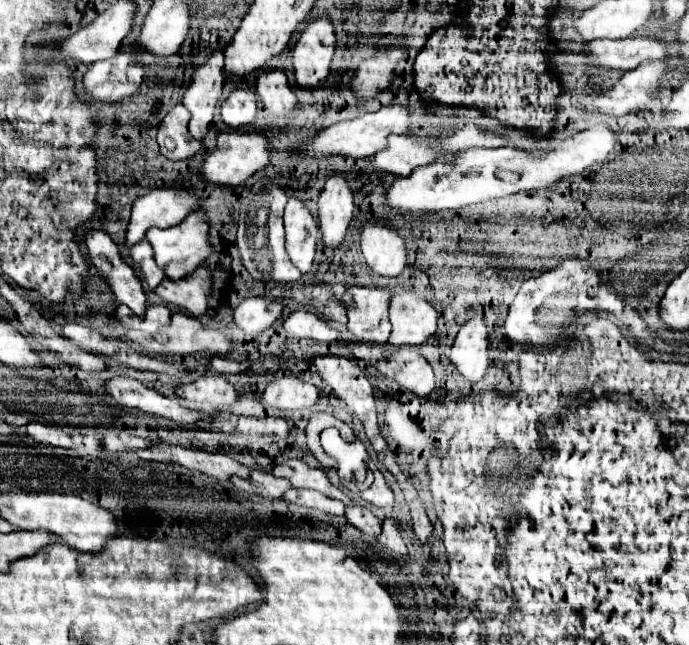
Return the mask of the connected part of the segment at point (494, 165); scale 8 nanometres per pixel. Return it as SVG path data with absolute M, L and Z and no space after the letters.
M591 128L579 132L567 140L563 140L557 148L537 156L521 148L497 148L497 150L467 150L455 162L435 162L429 166L421 166L415 174L407 178L397 178L393 186L385 192L385 200L391 208L399 210L445 210L445 208L461 208L469 204L479 204L491 198L509 196L515 192L537 192L541 188L549 188L555 182L579 174L589 166L603 162L613 146L617 144L617 136L607 128Z

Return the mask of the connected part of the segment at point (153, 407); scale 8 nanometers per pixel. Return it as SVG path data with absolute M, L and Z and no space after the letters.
M115 376L107 382L107 390L109 390L109 396L117 404L137 408L145 414L169 418L169 420L177 422L179 426L189 426L189 424L195 424L197 420L205 418L199 412L183 408L177 400L161 396L153 388L147 388L139 380L131 380L131 378L125 378L125 376Z

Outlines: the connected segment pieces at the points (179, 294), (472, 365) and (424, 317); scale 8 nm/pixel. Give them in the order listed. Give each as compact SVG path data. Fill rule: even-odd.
M199 266L193 274L183 278L183 288L171 286L169 280L165 280L165 284L159 284L155 288L155 294L161 296L165 304L177 306L187 314L199 318L207 312L207 302L213 292L211 284L213 284L211 270L207 266Z
M471 318L461 326L455 338L455 346L451 348L451 362L465 380L479 382L485 376L489 368L489 346L485 318ZM479 324L483 324L483 328L479 328Z
M399 292L391 298L389 316L393 324L389 344L395 348L425 344L437 332L437 310L411 292Z

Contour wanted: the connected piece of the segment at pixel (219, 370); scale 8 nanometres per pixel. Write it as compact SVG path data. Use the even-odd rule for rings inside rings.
M213 357L208 360L208 362L211 364L213 367L214 371L211 371L212 373L222 376L225 379L227 379L227 375L229 374L238 374L238 373L245 373L245 372L240 372L236 370L236 366L239 365L237 361L233 361L227 358L222 358L222 357Z

